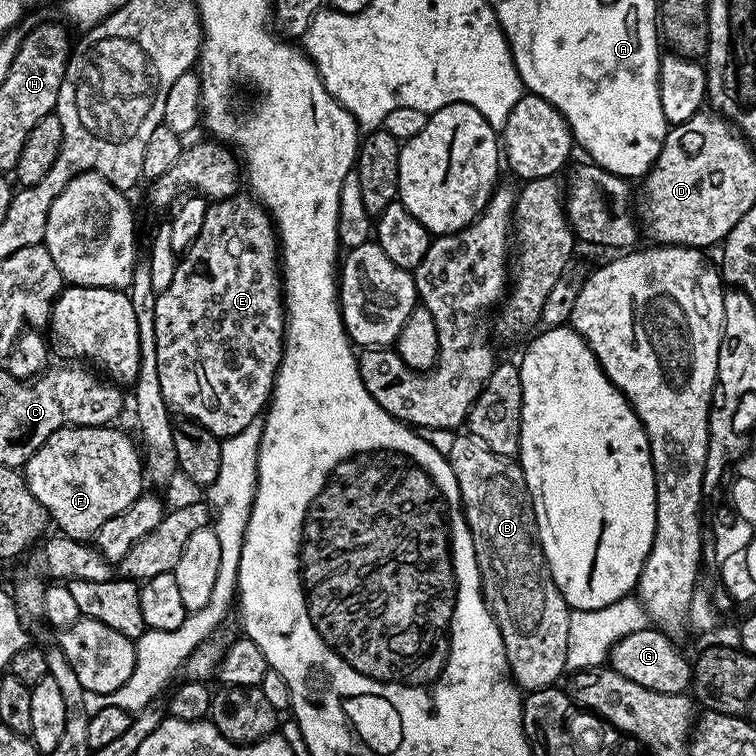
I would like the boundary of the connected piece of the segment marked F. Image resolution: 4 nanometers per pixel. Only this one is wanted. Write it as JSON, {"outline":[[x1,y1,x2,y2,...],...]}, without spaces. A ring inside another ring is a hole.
{"outline":[[116,426,60,428,25,462,22,475,30,494,34,494,63,535,91,541,102,522,122,514,145,491,142,452,133,440]]}

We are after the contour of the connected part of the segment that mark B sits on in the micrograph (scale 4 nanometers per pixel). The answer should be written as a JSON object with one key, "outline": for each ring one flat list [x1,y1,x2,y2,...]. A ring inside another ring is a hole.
{"outline":[[463,435,453,438,446,455,458,478,460,507,474,538,484,601,502,634,516,685,525,693,551,688,566,672,570,609,548,569,524,471,513,457,494,454,482,438]]}

